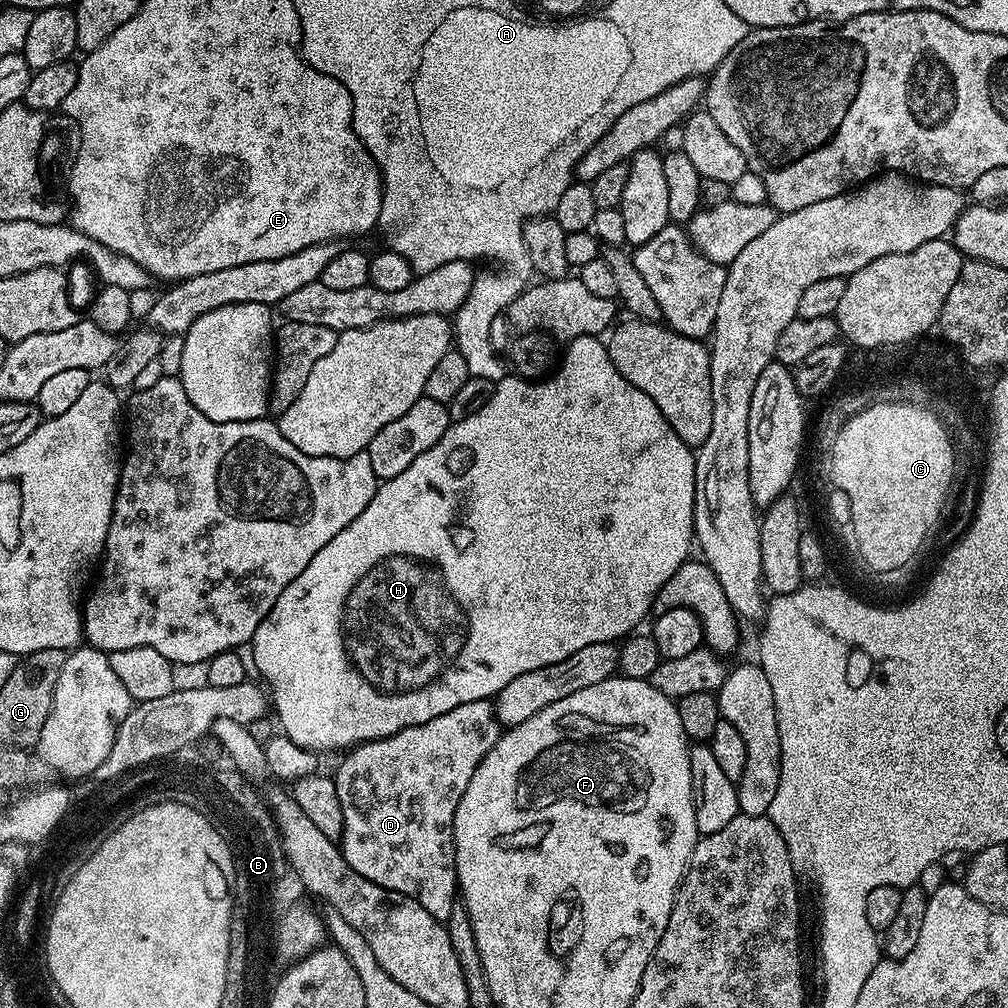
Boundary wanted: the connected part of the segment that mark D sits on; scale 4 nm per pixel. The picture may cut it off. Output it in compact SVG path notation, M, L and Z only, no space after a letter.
M479 700L478 702L466 702L463 706L454 706L454 710L446 710L446 714L438 714L438 718L430 718L430 722L403 728L398 734L387 736L384 740L367 740L365 744L355 745L345 755L349 756L341 762L340 769L334 772L338 802L342 802L342 818L344 819L344 832L338 838L338 843L350 870L358 870L358 874L362 874L362 878L370 878L370 882L378 882L378 886L382 886L386 890L394 890L398 894L406 894L410 898L414 898L414 902L418 902L418 906L422 906L428 913L434 914L434 918L446 922L450 918L450 910L458 902L456 851L452 833L454 810L458 810L458 802L462 798L462 794L466 794L466 786L470 786L470 778L474 778L474 772L484 761L486 754L490 754L492 747L500 741L501 735L502 725L496 718L493 701Z

